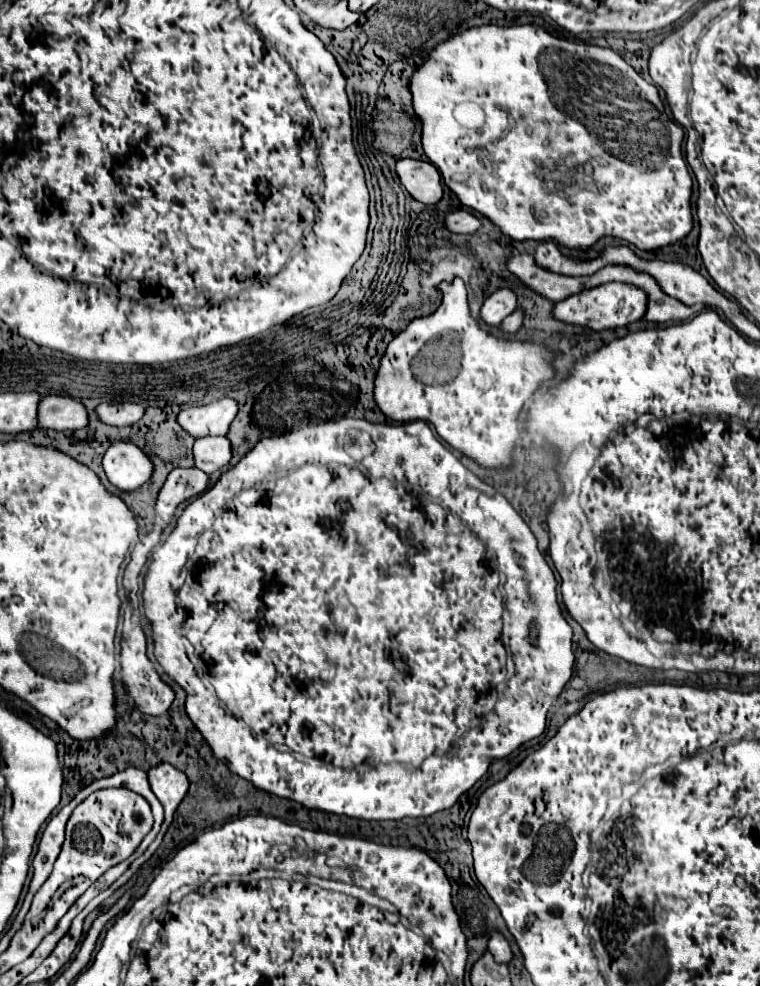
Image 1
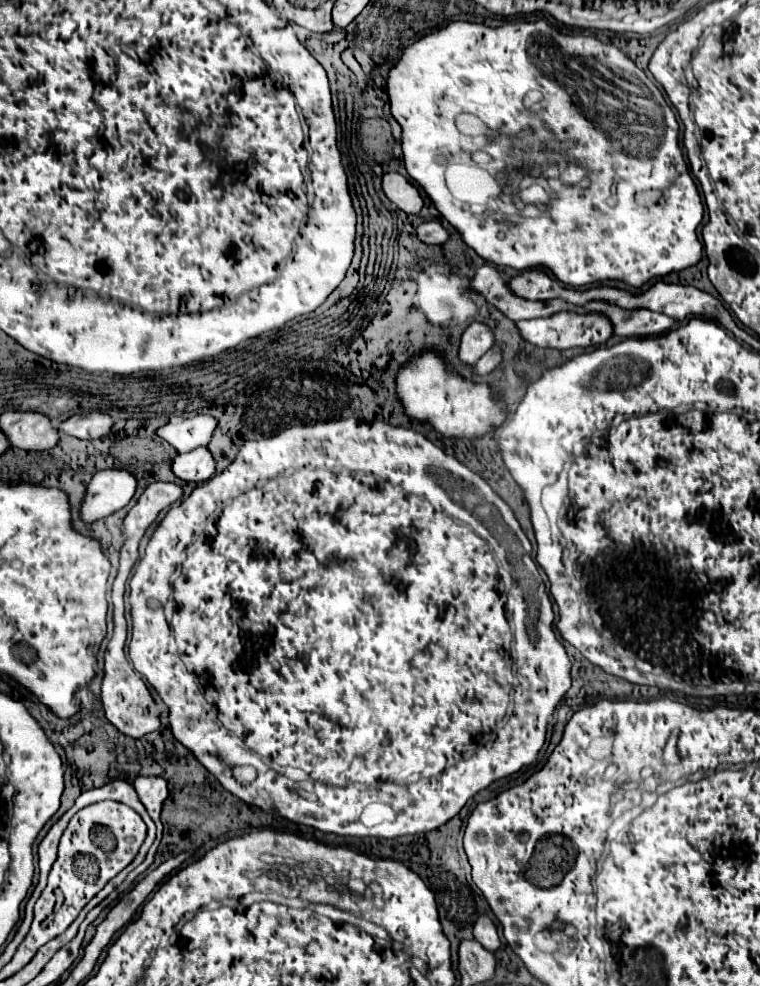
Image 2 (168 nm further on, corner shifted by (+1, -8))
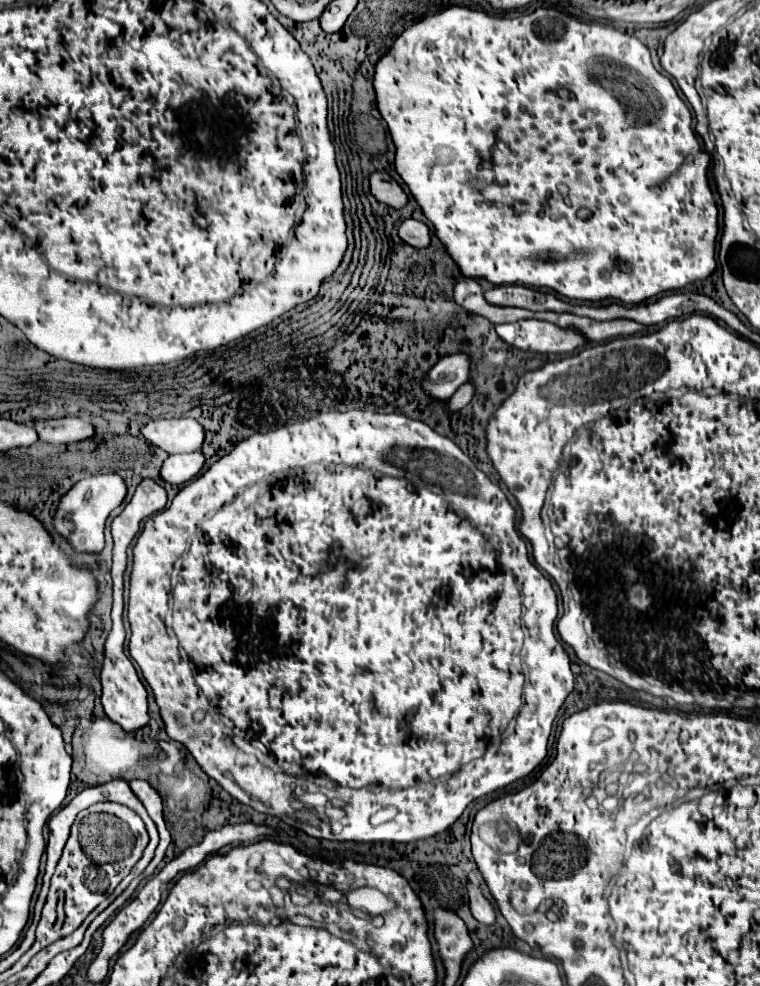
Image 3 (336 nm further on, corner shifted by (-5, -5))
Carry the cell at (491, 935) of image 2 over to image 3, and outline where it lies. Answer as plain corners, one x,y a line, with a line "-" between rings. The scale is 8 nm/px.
469,884
469,906
471,906
471,914
477,922
485,924
485,926
493,926
495,924
495,910
489,904
489,900
481,894
481,890
473,884

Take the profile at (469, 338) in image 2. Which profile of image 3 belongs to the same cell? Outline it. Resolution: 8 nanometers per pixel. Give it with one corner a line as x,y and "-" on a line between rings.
457,352
447,358
441,358
423,380
425,392
437,400
451,398
453,392
469,380
469,366
471,358
467,352

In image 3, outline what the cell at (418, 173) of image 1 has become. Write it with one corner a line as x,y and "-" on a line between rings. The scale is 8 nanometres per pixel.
373,172
371,174
371,194
377,200
381,200
387,206
397,208
397,210
401,210
409,202
409,196
405,194
405,190
401,188
401,184
397,184
393,180
393,176
389,172

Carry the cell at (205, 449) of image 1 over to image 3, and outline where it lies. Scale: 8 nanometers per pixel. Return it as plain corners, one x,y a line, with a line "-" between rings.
201,450
191,454
173,454
161,466
161,478
169,484
185,484
199,476
203,470
205,456

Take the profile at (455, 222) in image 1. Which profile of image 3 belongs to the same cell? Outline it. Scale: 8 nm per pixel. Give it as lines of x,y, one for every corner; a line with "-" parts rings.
403,220
399,226
399,238
415,248
427,248
431,244
431,228
419,220

